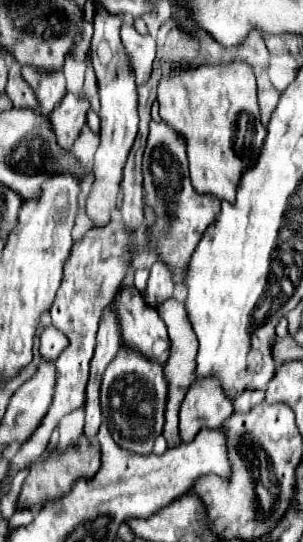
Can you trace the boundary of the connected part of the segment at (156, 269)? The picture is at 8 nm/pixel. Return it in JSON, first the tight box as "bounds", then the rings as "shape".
{"bounds":[145,260,175,306],"shape":[[[157,260],[151,266],[149,284],[147,284],[147,290],[145,290],[145,302],[149,306],[159,306],[163,300],[173,296],[173,290],[175,290],[173,272],[169,268],[165,268],[165,264],[161,260]]]}

